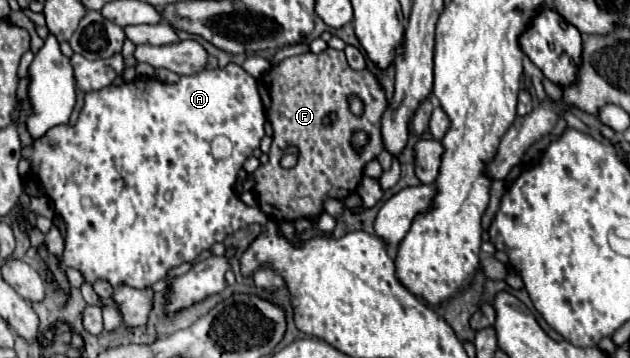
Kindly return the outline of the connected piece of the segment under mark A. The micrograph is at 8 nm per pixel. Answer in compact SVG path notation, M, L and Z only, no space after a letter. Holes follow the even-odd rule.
M229 64L225 68L217 68L217 70L203 70L195 76L181 76L179 82L175 84L163 84L155 78L135 78L129 84L119 84L119 86L105 86L101 90L93 90L93 92L85 92L83 98L83 110L79 112L77 124L69 126L69 124L61 124L51 128L43 138L39 140L31 140L29 134L23 128L23 120L29 112L29 104L23 104L21 110L21 118L19 118L19 134L21 134L21 142L23 142L23 156L27 156L31 160L31 170L39 176L45 194L53 200L56 213L65 220L67 224L67 234L65 234L65 252L63 252L63 264L77 268L85 282L95 284L97 280L105 280L111 286L119 286L119 284L127 284L131 288L149 288L155 282L163 280L165 274L185 262L193 262L203 250L209 250L215 242L223 242L229 234L233 234L235 230L259 222L261 226L267 224L267 216L259 210L259 208L251 208L245 206L241 200L237 200L233 186L237 180L237 172L241 170L243 162L251 156L251 152L255 148L259 148L261 138L265 136L265 114L263 114L263 106L259 100L259 92L257 92L257 82L253 76L249 76L241 66L237 64ZM215 136L227 136L227 146L219 148L219 154L211 154L211 142Z

